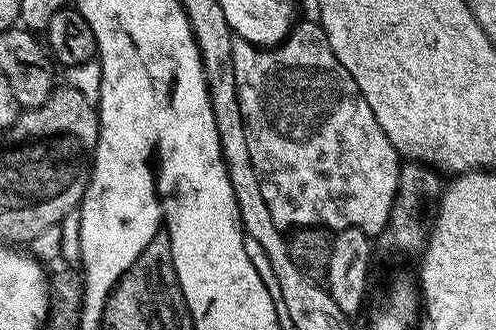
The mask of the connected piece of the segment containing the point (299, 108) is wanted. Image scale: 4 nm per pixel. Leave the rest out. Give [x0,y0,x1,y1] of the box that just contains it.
[233,19,401,238]

